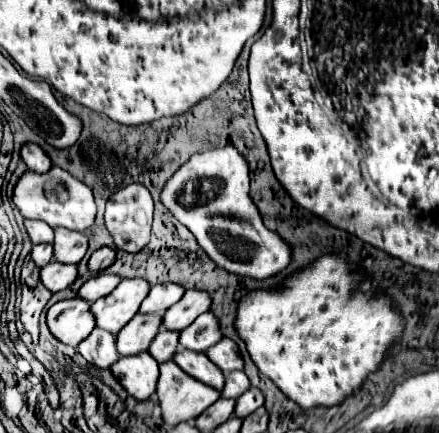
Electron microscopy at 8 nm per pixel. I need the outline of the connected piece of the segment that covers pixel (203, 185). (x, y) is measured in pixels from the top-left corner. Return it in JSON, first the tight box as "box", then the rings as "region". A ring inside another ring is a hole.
{"box":[161,146,291,280],"region":[[[233,146],[191,156],[163,186],[161,204],[191,230],[207,256],[227,272],[261,280],[277,274],[291,260],[289,246],[263,226],[261,214],[249,196],[247,160]]]}

